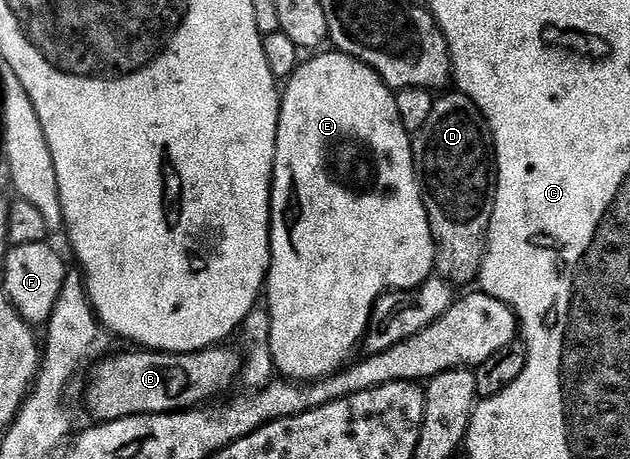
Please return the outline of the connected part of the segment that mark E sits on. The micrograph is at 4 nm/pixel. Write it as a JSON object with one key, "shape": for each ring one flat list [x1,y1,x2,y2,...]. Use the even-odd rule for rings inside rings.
{"shape":[[338,52,323,53,308,57,311,58,308,62,307,59,300,61,293,76,286,79,282,87,275,141,275,173,271,175,271,267,265,287,265,314,269,319,265,326,265,345,271,351,271,365,278,377,293,382,315,382,343,369,352,357,350,354,360,349,375,301,392,290,412,290,432,277,435,270,435,241,425,212,421,179,415,172,412,135,401,124,401,116,397,116,396,91,385,85,383,77,361,60]]}

